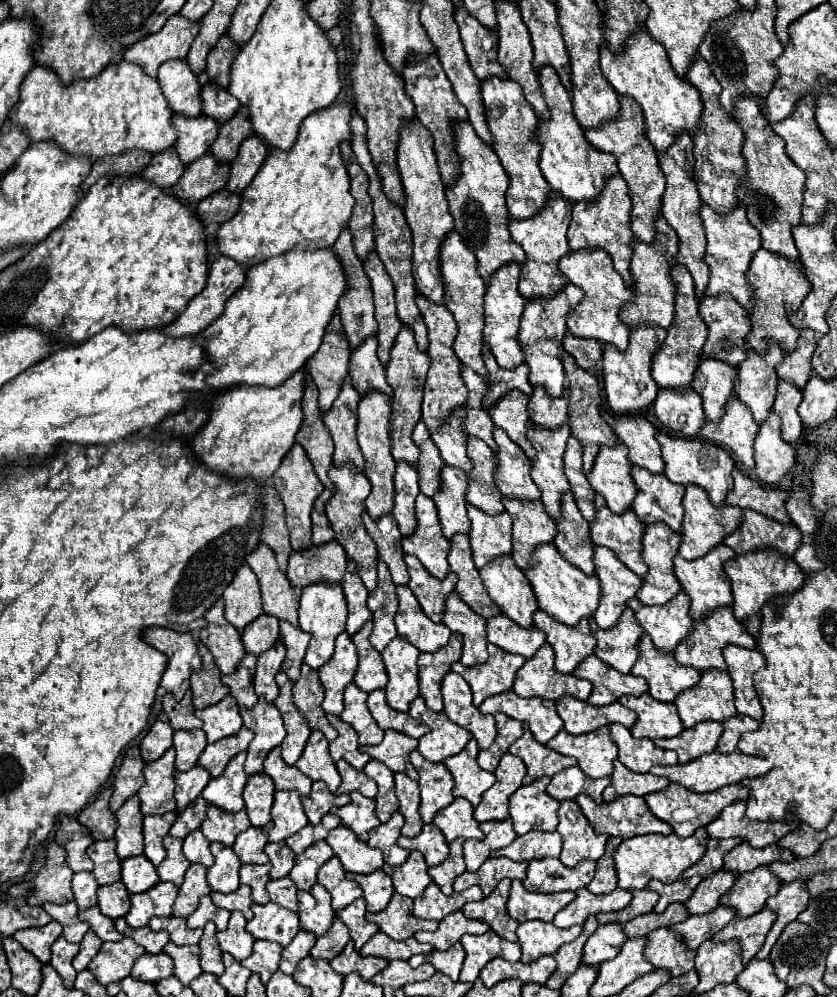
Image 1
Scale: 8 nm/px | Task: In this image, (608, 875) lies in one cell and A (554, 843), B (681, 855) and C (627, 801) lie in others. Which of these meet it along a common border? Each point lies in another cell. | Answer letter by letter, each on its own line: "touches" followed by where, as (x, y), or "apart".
A: apart
B: touches (614, 863)
C: touches (616, 836)

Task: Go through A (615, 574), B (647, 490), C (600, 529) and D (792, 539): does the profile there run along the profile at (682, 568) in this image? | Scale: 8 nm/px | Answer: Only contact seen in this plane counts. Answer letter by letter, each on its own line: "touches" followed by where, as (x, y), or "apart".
A: apart
B: apart
C: apart
D: touches (729, 546)

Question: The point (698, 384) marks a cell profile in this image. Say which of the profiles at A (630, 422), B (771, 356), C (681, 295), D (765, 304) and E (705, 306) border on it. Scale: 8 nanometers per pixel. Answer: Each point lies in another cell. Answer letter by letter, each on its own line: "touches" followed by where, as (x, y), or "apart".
A: apart
B: touches (733, 382)
C: touches (694, 372)
D: apart
E: touches (720, 360)

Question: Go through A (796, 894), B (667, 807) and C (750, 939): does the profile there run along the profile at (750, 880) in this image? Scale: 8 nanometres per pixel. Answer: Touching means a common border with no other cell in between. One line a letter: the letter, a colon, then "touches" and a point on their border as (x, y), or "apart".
A: touches (773, 895)
B: apart
C: touches (751, 914)

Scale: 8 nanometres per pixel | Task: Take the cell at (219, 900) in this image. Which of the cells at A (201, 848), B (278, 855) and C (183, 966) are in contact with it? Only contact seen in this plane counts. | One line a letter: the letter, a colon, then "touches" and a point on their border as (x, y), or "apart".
A: apart
B: apart
C: apart

